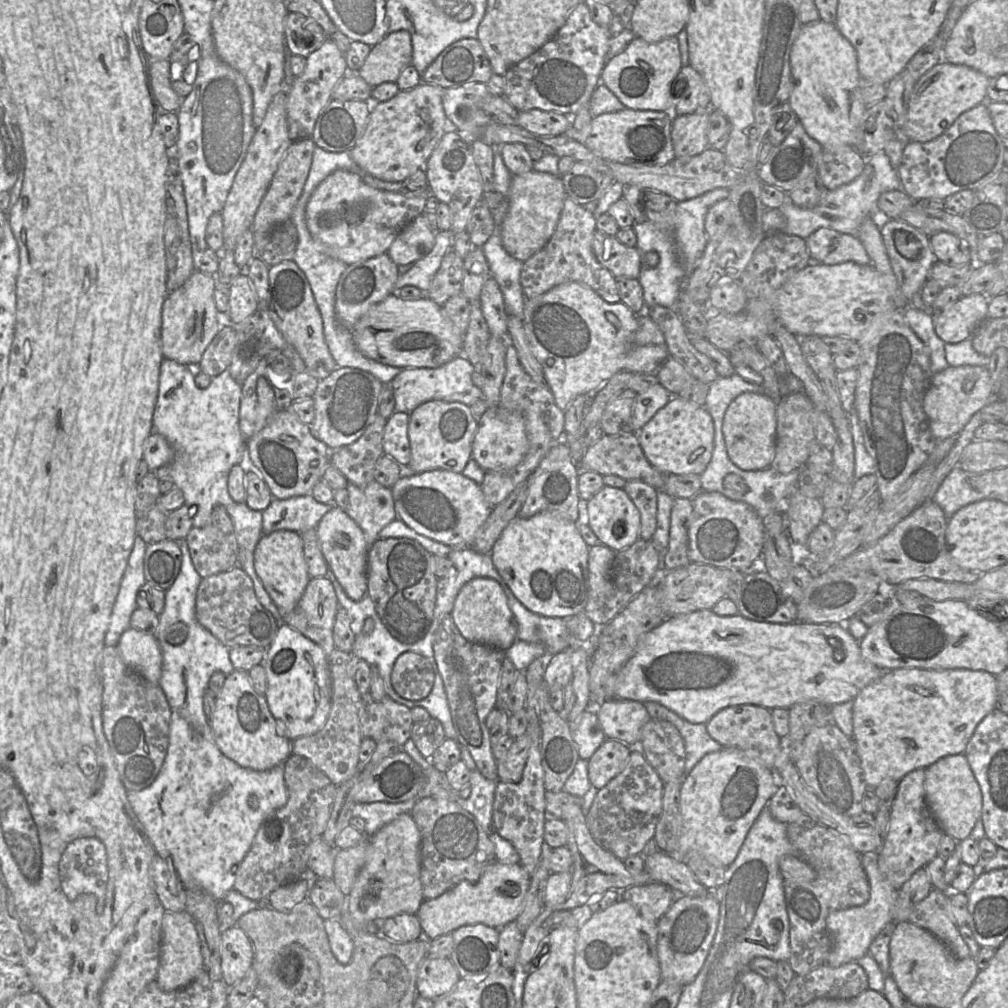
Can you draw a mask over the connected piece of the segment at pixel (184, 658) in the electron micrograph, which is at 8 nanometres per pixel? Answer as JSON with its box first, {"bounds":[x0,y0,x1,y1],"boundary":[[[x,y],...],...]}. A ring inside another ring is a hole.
{"bounds":[127,541,288,901],"boundary":[[[187,541],[175,542],[179,543],[182,553],[181,567],[175,582],[165,591],[164,609],[159,616],[159,626],[154,634],[163,658],[159,686],[171,709],[169,745],[162,767],[153,783],[140,791],[127,791],[127,800],[155,853],[171,862],[183,886],[188,889],[202,889],[214,899],[222,901],[233,889],[235,869],[250,849],[260,824],[267,816],[287,803],[288,791],[284,780],[284,764],[266,771],[244,768],[227,758],[214,741],[209,720],[203,710],[204,693],[208,690],[213,673],[222,672],[227,676],[235,668],[230,660],[230,649],[205,629],[196,618],[196,595],[202,578],[194,568]],[[178,621],[187,625],[189,636],[183,644],[172,644],[168,642],[166,629]],[[252,795],[258,800],[256,809],[252,809],[248,804],[248,799]]]}

